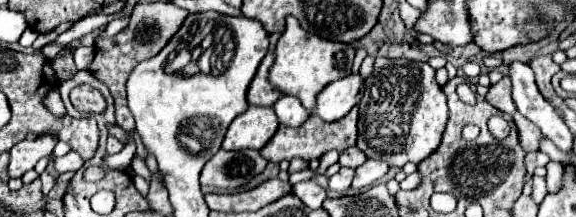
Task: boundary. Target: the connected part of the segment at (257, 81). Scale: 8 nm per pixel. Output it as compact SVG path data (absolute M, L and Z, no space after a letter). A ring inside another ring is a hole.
M268 53L264 57L264 61L260 63L258 67L258 73L250 85L250 91L248 91L248 103L250 105L262 105L262 107L272 107L280 97L282 93L268 81L268 71L272 67L272 61L274 61L274 55Z

